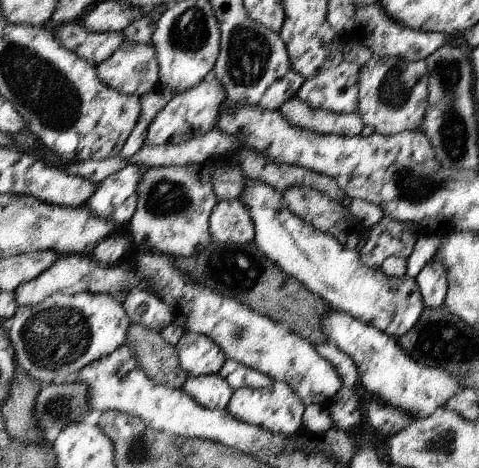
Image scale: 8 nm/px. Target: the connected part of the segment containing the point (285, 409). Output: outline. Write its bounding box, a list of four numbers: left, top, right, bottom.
[226,380,305,435]

